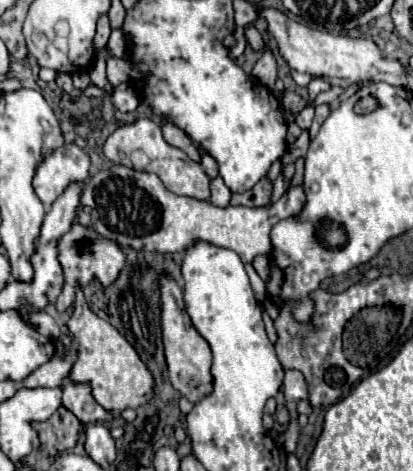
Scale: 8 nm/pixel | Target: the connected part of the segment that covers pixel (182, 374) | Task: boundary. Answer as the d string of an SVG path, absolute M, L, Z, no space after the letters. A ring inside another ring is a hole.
M163 276L159 280L161 284L161 324L163 324L163 344L165 344L165 358L169 366L169 378L175 390L181 392L189 402L197 404L203 396L207 396L213 390L213 376L211 376L211 348L207 340L195 330L191 324L189 314L185 312L185 302L183 302L183 290L177 286L177 282L171 276ZM197 378L199 388L191 388L189 380Z

